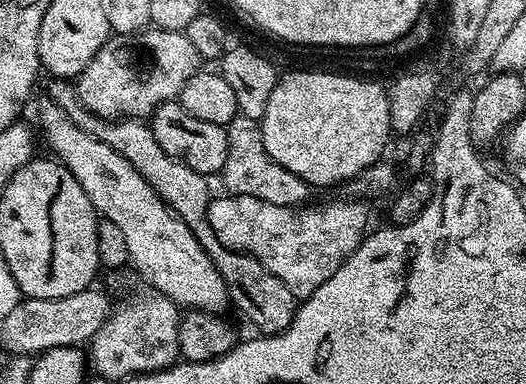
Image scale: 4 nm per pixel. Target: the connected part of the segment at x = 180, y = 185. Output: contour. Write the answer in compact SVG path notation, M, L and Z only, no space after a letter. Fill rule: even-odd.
M55 79L50 82L50 100L60 105L67 112L68 117L76 125L101 139L113 151L117 151L134 167L140 175L149 182L153 191L166 203L168 209L173 210L179 218L193 231L193 235L201 243L201 247L213 259L217 271L227 288L227 295L232 306L243 312L243 317L249 324L263 335L280 333L289 327L295 318L297 298L273 271L269 271L256 257L248 253L239 253L236 249L227 249L217 239L207 222L207 206L211 204L213 190L207 186L208 178L202 173L193 171L193 167L185 167L185 163L177 163L165 151L161 151L157 139L153 139L150 124L139 119L124 119L122 121L100 121L98 117L91 116L82 105L77 103L75 90L66 80Z

